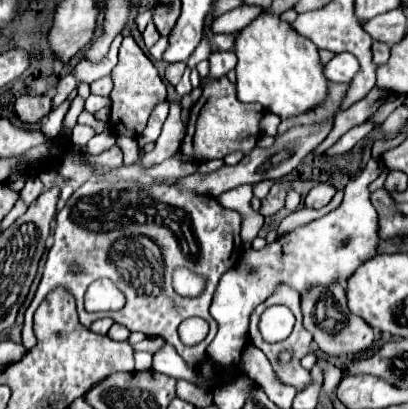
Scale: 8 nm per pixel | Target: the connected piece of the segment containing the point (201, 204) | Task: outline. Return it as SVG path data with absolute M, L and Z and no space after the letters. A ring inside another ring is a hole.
M88 180L68 198L66 206L56 214L54 246L48 252L42 280L34 294L32 304L26 310L26 320L22 328L22 344L26 350L36 346L36 336L32 332L32 316L40 302L54 290L64 288L76 298L78 318L82 326L98 318L112 318L116 324L126 326L130 332L144 332L146 336L166 338L168 344L184 358L184 362L196 370L202 388L212 388L221 383L218 370L235 375L233 366L222 367L208 354L206 348L216 334L216 322L212 320L208 306L220 276L230 270L242 252L240 240L240 214L224 208L212 196L198 196L190 192L176 190L168 182L96 182ZM70 264L80 264L82 274L70 274ZM178 266L186 266L196 274L204 274L208 284L204 292L196 298L180 296L172 288L172 274ZM98 278L108 278L118 284L126 296L126 306L118 312L96 312L88 314L82 306L82 296L90 282ZM200 316L210 322L210 332L204 342L196 346L184 346L178 340L176 326L190 318Z

